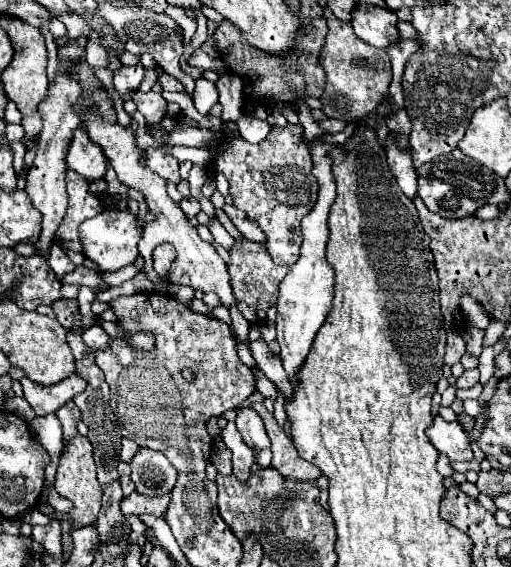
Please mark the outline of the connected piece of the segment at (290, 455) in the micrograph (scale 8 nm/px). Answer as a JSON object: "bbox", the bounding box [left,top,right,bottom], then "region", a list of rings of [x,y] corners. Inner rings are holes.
{"bbox":[251,402,321,480],"region":[[[255,402],[251,404],[253,410],[257,410],[257,414],[263,418],[263,424],[265,424],[265,430],[271,438],[271,452],[273,452],[273,460],[271,460],[271,466],[281,474],[281,476],[287,476],[287,478],[295,478],[295,480],[317,480],[321,476],[321,470],[303,460],[291,438],[285,434],[283,428],[277,426],[273,414],[267,412],[267,408],[263,406],[263,402]]]}

